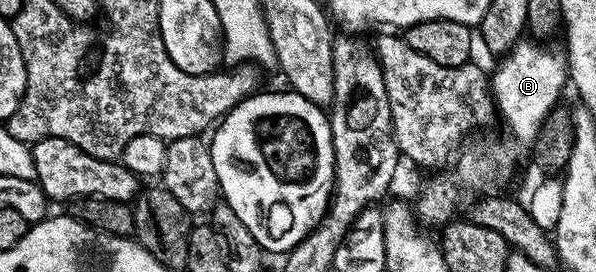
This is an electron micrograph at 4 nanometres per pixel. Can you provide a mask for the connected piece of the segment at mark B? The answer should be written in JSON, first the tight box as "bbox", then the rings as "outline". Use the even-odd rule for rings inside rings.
{"bbox":[416,41,568,225],"outline":[[[519,41],[501,56],[498,68],[492,71],[492,94],[494,105],[500,119],[506,122],[510,135],[514,139],[478,139],[475,143],[467,142],[457,152],[454,167],[454,179],[442,175],[434,179],[418,195],[416,215],[423,224],[442,223],[446,225],[455,218],[454,210],[458,207],[458,187],[462,191],[478,191],[479,196],[497,192],[510,179],[514,166],[518,163],[518,154],[522,147],[518,143],[533,144],[540,125],[551,111],[559,106],[562,86],[568,83],[568,64],[561,54],[541,47],[541,42]]]}

